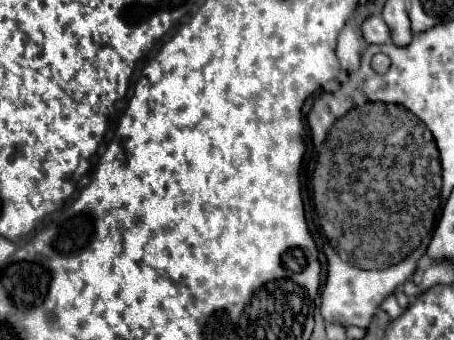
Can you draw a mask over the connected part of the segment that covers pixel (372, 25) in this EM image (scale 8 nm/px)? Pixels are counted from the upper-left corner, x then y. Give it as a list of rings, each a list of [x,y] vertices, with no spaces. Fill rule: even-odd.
[[[371,17],[361,25],[363,37],[371,45],[381,45],[391,39],[391,31],[387,31],[387,23],[383,23],[381,17]]]

